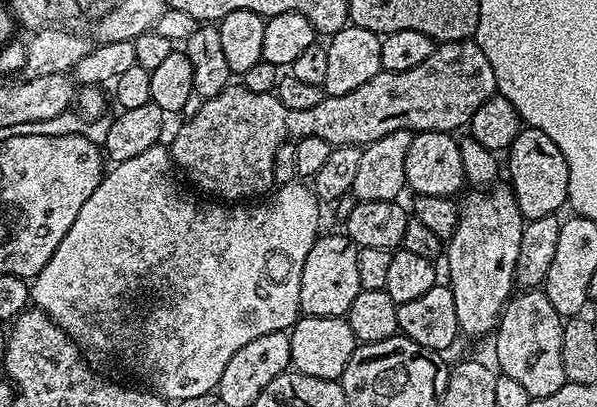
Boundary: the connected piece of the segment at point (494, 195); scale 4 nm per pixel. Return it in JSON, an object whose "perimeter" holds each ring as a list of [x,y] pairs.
{"perimeter":[[[495,184],[470,193],[474,194],[461,199],[456,232],[448,240],[444,259],[450,273],[448,285],[452,300],[456,300],[459,331],[465,337],[467,334],[470,338],[478,338],[481,334],[489,335],[497,327],[505,305],[512,297],[524,219],[509,185]]]}

